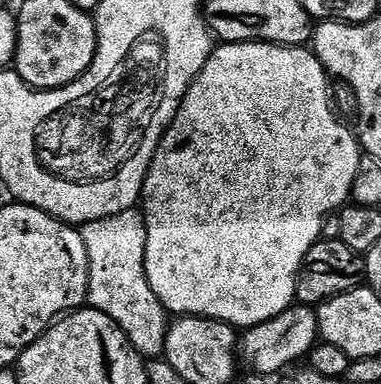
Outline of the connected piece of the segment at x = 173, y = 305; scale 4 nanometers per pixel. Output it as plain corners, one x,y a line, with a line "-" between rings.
256,43
231,45
214,52
190,87
189,94
181,98
180,109
166,129
150,165
143,194
143,216
147,231
145,277
149,280
151,292
155,293
170,314
221,321
244,331
275,319
294,304
297,275
301,272
307,251
311,251
311,247
322,240
321,232
326,221
346,208
357,173
363,168
363,150
354,130
352,133
347,126
341,125
340,119
333,114
333,97
329,94
329,84
331,78
320,61
312,52
302,48
282,45
262,47

